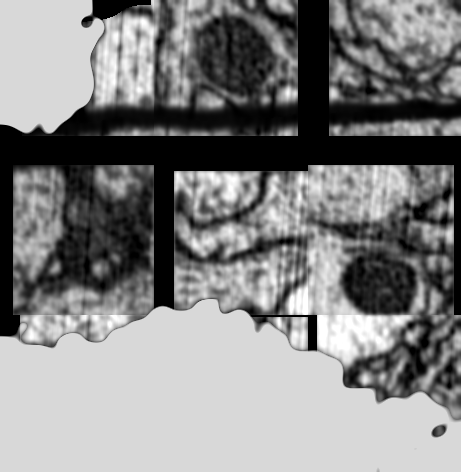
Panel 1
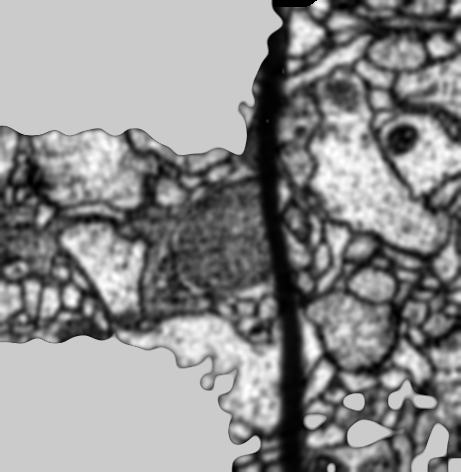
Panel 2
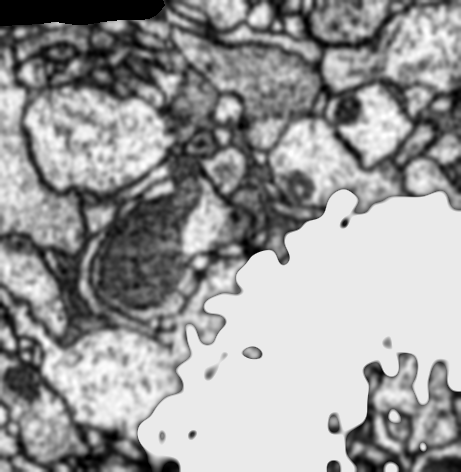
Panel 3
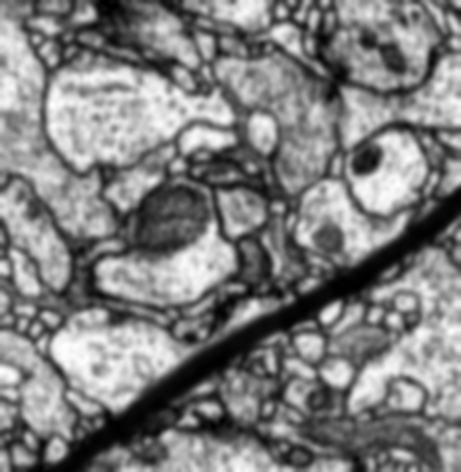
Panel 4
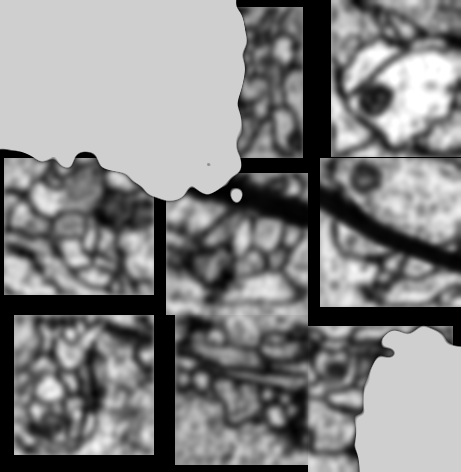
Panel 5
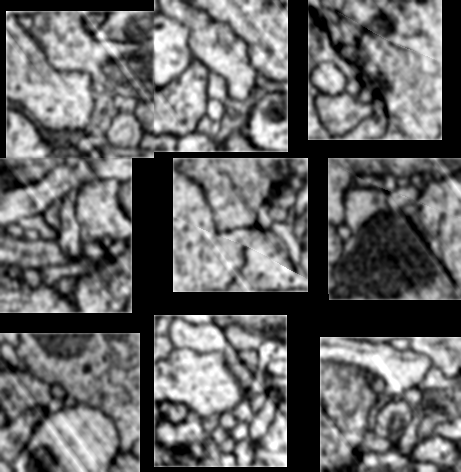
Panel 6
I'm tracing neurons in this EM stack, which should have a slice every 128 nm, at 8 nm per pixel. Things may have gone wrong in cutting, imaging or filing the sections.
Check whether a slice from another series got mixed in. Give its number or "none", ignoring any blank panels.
1

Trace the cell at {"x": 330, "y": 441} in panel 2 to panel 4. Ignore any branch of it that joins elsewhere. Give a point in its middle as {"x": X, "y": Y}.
{"x": 337, "y": 374}

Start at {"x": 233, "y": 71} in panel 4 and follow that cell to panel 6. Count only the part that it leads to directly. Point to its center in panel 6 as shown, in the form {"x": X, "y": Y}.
{"x": 18, "y": 392}

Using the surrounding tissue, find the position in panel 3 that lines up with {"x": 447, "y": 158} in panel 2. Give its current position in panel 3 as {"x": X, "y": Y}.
{"x": 400, "y": 122}

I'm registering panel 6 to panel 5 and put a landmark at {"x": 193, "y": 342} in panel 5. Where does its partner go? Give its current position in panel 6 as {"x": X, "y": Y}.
{"x": 44, "y": 250}

